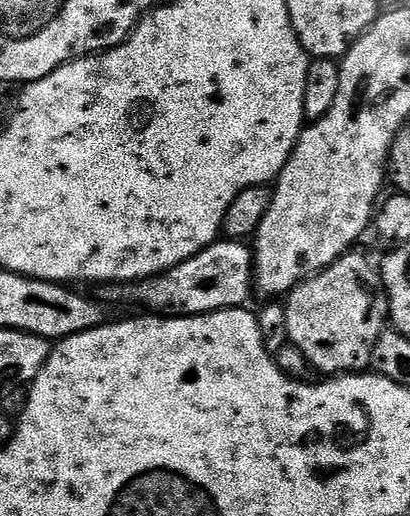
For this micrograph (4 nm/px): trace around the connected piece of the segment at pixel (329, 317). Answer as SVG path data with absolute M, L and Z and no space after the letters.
M357 253L344 254L325 270L306 278L295 289L289 291L283 302L287 312L289 342L295 348L299 348L299 352L303 352L310 367L316 373L318 370L321 373L318 375L321 376L340 376L368 371L375 342L387 329L389 297L385 294L385 283L381 280L378 267L372 266L363 255Z

